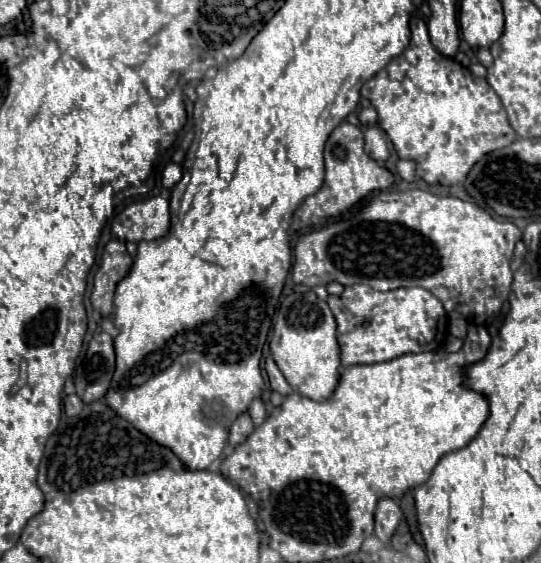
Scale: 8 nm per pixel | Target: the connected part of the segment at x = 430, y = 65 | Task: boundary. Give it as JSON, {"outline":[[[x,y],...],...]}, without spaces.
{"outline":[[[411,17],[409,27],[409,47],[369,79],[361,87],[361,95],[371,101],[397,155],[417,161],[417,177],[427,183],[457,185],[485,153],[511,145],[517,133],[507,121],[501,99],[485,79],[474,77],[455,59],[437,53],[421,17]]]}

